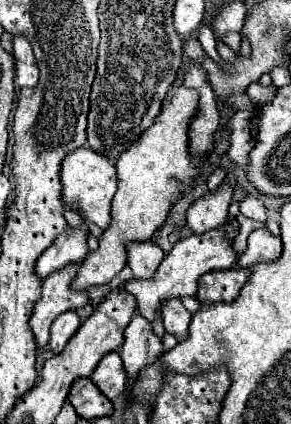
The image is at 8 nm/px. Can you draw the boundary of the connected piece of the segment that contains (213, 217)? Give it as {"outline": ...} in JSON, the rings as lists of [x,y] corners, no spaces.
{"outline":[[[221,185],[217,191],[207,193],[205,197],[197,199],[187,209],[187,229],[191,233],[205,233],[225,223],[227,209],[231,203],[231,187]]]}

